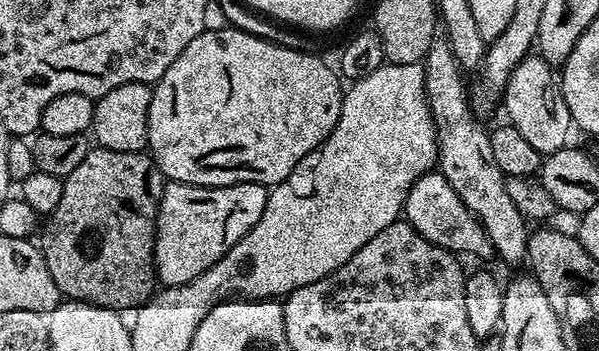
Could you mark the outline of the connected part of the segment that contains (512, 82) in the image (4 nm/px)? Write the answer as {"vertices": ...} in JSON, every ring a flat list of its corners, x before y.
{"vertices":[[537,53,527,55,510,74,501,96,502,106,509,117,510,126,542,156,549,156,568,144,569,131,573,129,569,107,565,103,562,88,552,64]]}

